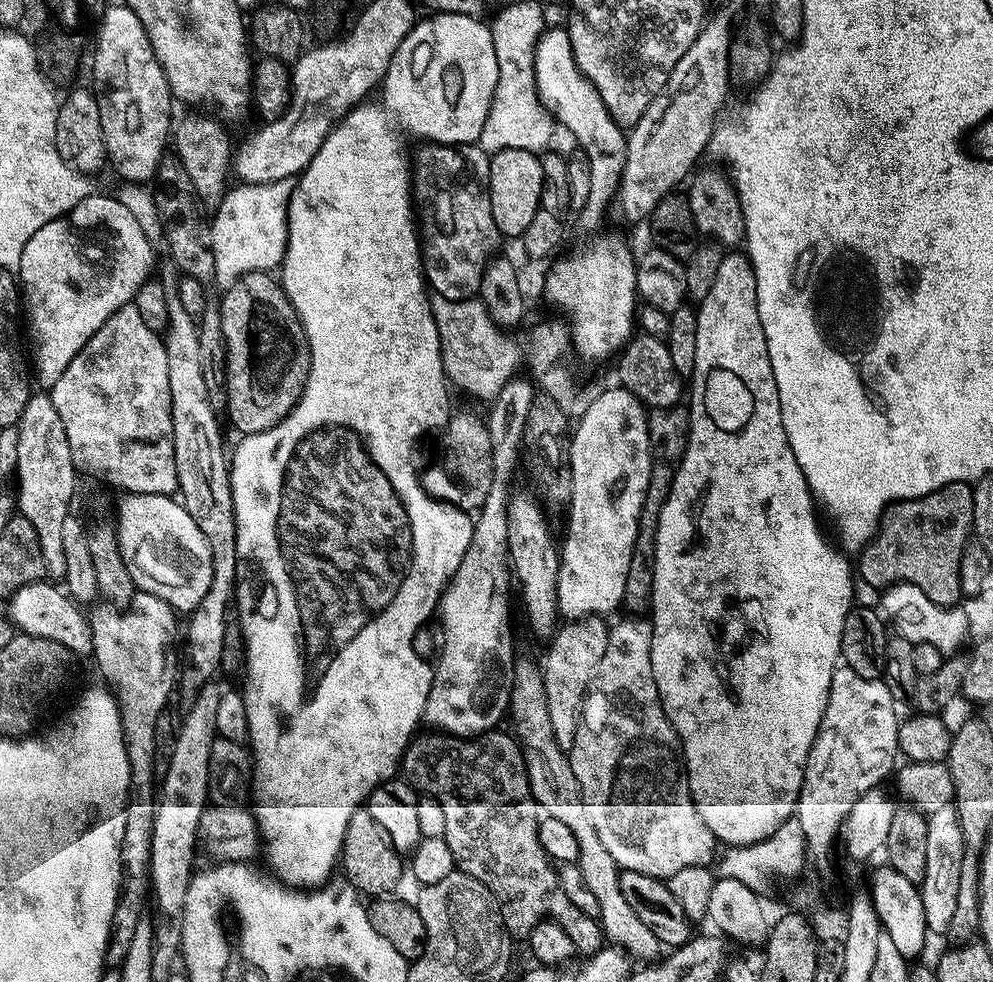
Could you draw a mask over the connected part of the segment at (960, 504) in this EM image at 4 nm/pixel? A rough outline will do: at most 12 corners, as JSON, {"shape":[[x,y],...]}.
{"shape":[[954,482],[884,509],[858,553],[883,590],[961,599],[973,485]]}

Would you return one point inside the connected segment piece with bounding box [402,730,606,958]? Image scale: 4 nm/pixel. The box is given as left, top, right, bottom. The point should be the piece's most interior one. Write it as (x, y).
(492, 820)

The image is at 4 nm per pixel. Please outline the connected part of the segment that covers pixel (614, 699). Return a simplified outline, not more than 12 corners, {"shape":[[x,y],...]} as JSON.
{"shape":[[644,618],[609,627],[570,759],[610,858],[667,878],[718,841],[688,793]]}

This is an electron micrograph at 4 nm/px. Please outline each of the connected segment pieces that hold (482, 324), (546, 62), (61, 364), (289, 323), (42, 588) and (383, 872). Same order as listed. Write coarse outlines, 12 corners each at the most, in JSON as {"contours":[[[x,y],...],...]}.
{"contours":[[[478,298],[431,301],[445,375],[496,400],[528,348]],[[545,27],[532,69],[553,121],[588,155],[586,214],[613,203],[625,129],[578,70],[567,27]],[[88,196],[22,250],[30,364],[52,389],[153,275],[139,218]],[[284,289],[219,297],[228,420],[270,430],[298,402],[308,343]],[[52,582],[27,584],[6,615],[25,636],[87,657],[92,625]],[[367,806],[350,814],[339,863],[348,883],[384,898],[406,876]]]}

